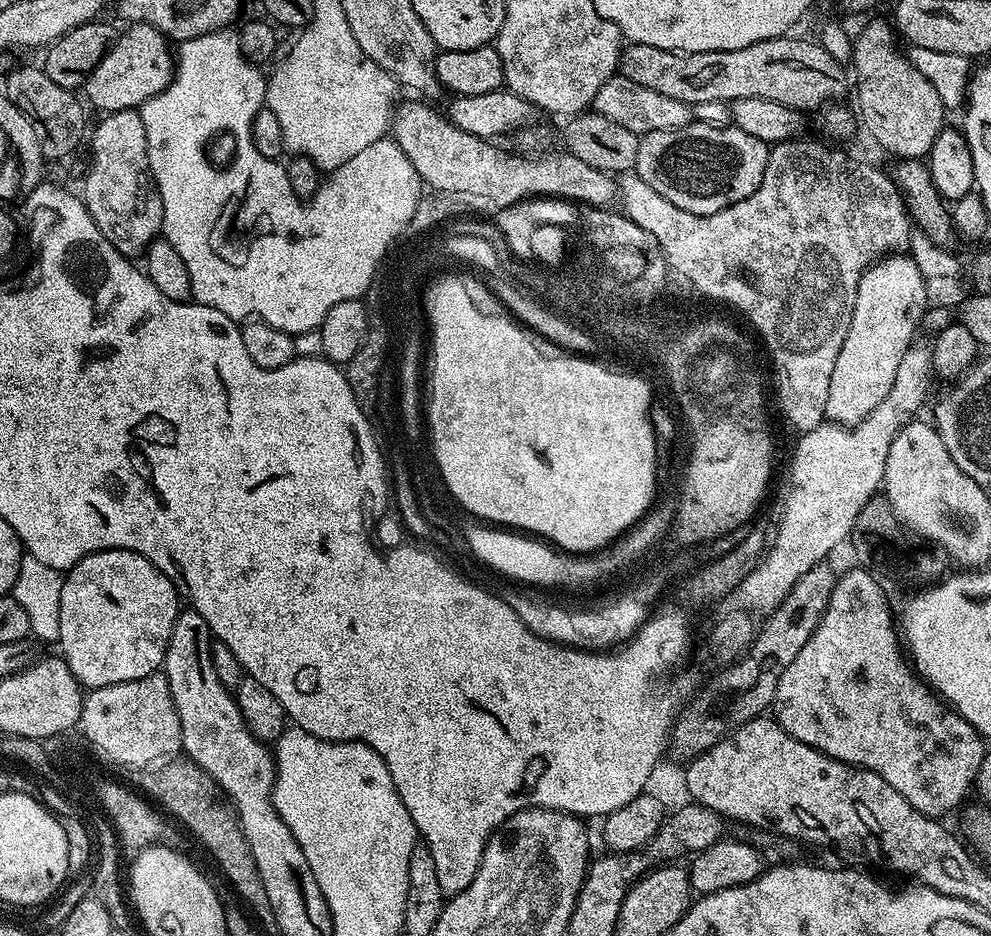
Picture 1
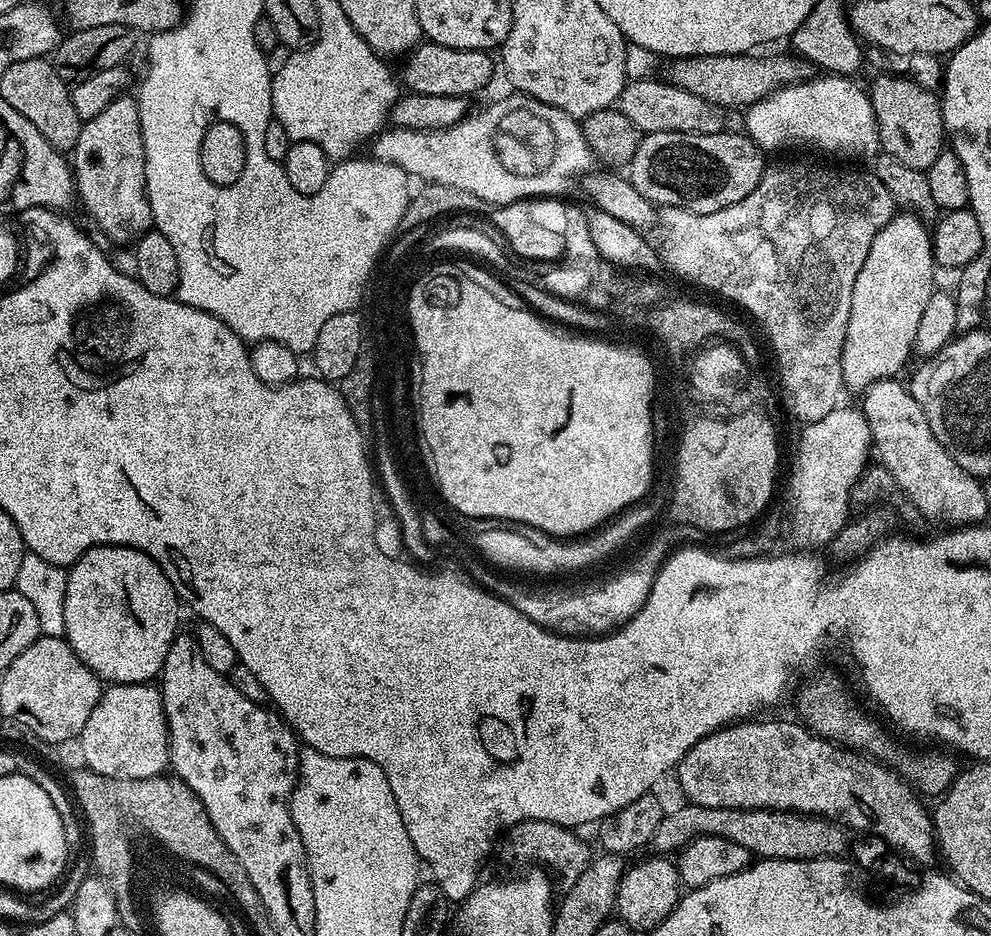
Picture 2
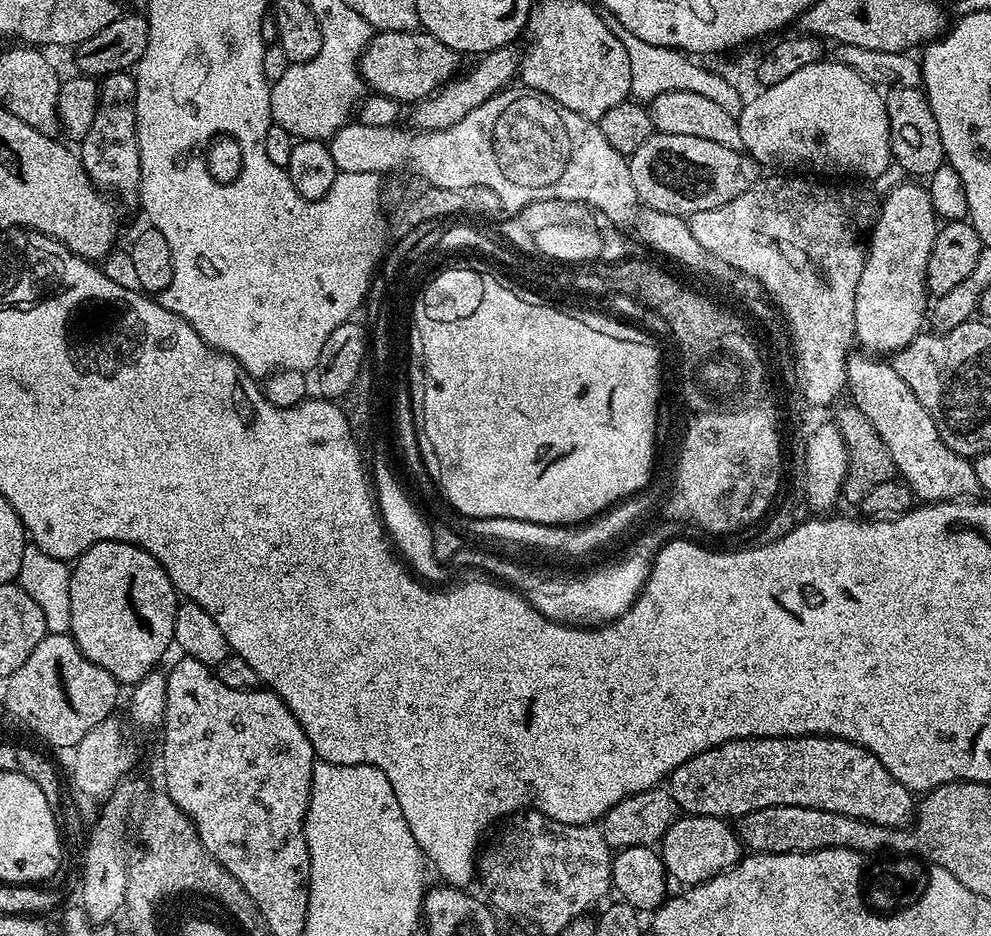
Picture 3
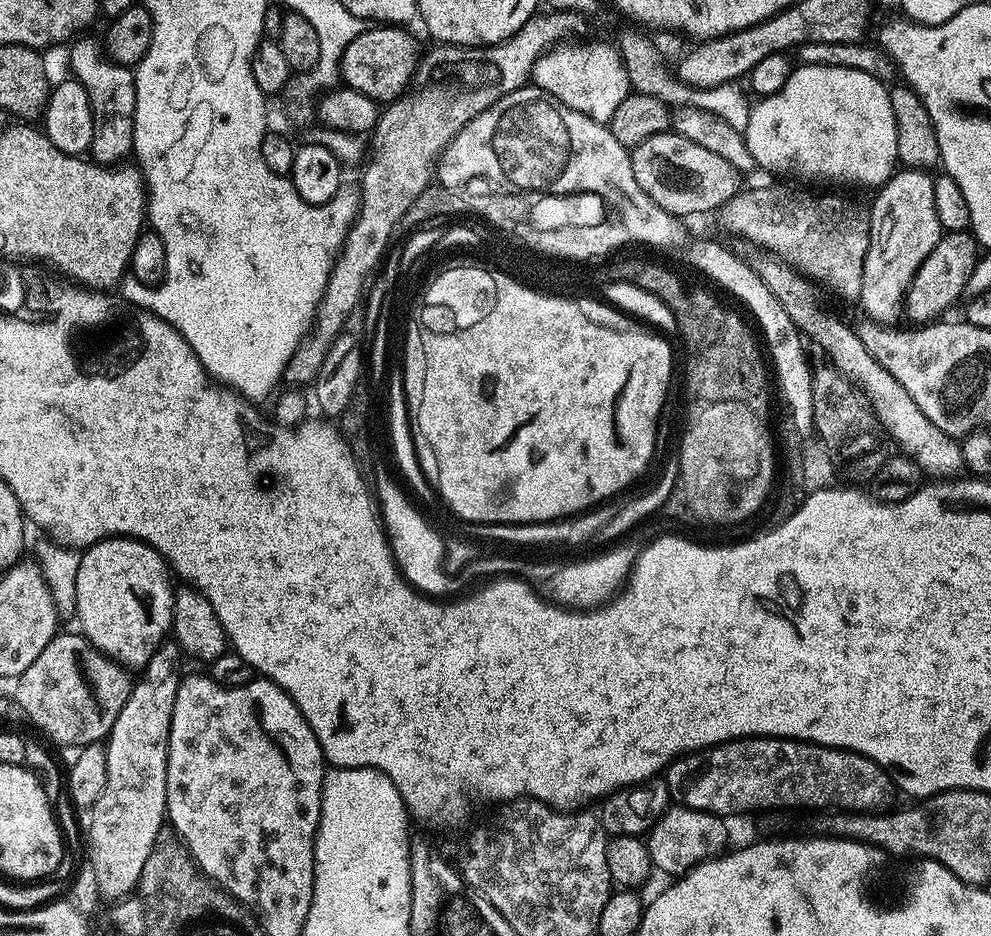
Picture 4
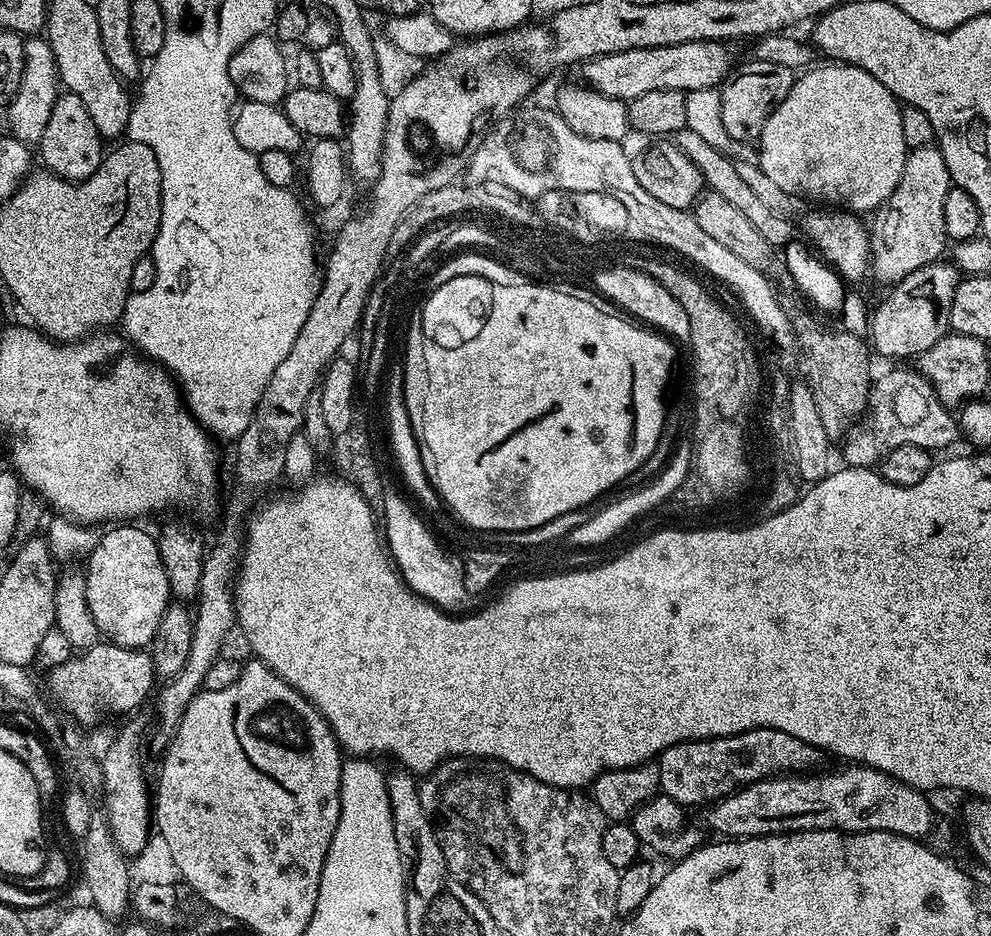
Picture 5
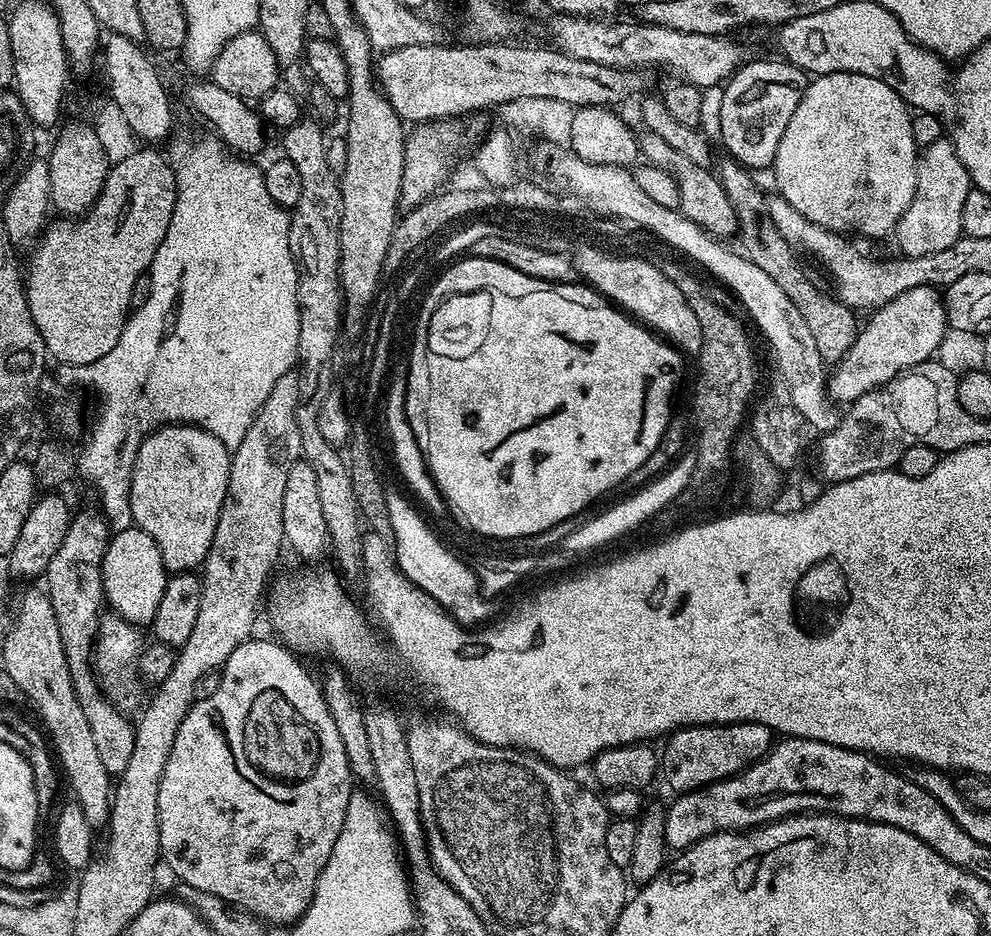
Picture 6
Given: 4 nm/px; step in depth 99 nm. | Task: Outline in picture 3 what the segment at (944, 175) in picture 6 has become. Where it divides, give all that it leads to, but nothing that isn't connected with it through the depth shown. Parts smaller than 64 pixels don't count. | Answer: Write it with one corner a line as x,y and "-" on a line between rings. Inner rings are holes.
920,182
900,184
888,197
883,197
880,213
876,216
876,225
872,227
868,241
868,256
864,260
862,278
858,278
858,286
854,294
854,326
855,343
861,344
868,354
895,354
901,352
912,339
921,335
926,324
926,313
930,308
928,290
928,255
936,241
938,217
930,202
927,187

